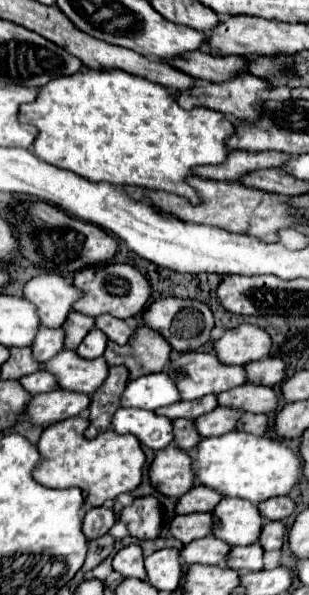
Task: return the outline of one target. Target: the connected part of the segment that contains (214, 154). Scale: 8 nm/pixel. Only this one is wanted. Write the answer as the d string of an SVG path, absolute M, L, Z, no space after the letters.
M84 70L74 76L62 76L38 90L38 98L30 104L20 106L20 122L34 124L40 134L34 142L34 154L52 166L74 170L90 182L130 184L148 190L166 190L188 198L198 204L198 192L186 182L196 166L222 164L228 158L226 138L234 134L234 124L220 112L208 108L184 110L178 106L172 92L164 86L126 74L122 70Z

